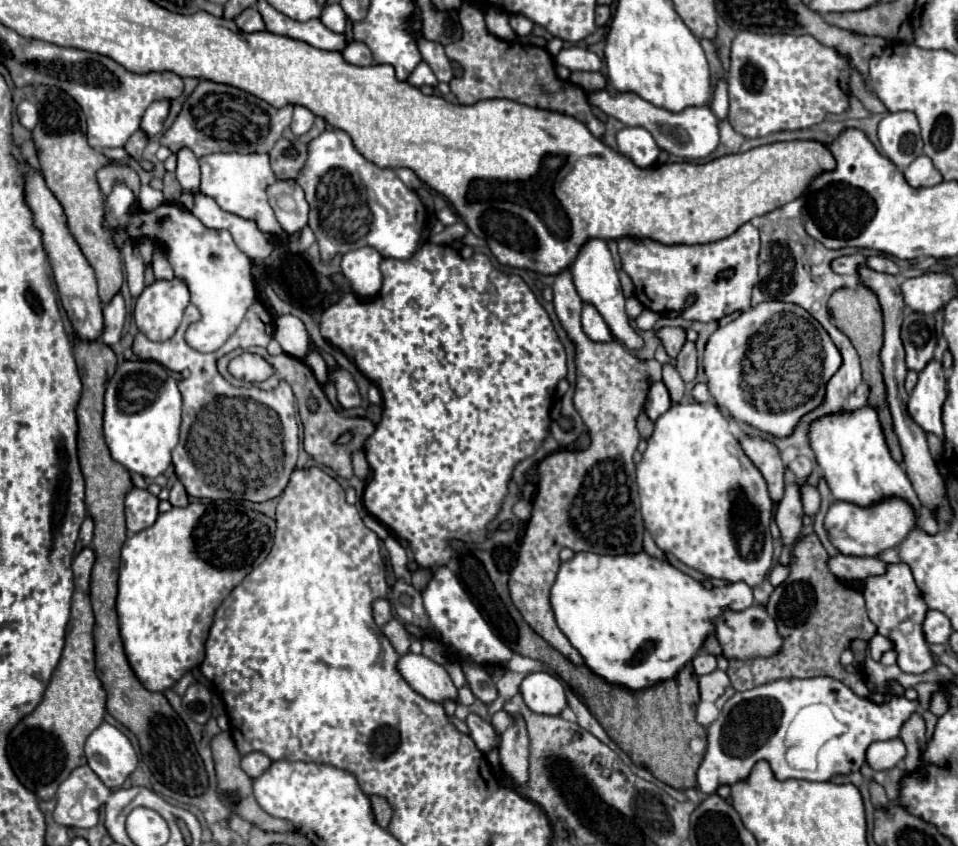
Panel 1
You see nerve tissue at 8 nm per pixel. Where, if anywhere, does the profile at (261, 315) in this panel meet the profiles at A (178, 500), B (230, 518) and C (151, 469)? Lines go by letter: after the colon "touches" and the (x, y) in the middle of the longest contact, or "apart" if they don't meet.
A: touches (185, 489)
B: touches (215, 499)
C: touches (181, 415)

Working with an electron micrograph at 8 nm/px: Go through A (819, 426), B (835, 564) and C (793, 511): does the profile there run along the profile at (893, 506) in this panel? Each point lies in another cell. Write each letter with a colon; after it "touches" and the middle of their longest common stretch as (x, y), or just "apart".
A: touches (879, 502)
B: touches (856, 555)
C: apart

